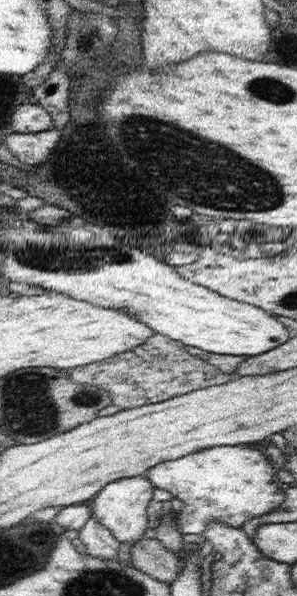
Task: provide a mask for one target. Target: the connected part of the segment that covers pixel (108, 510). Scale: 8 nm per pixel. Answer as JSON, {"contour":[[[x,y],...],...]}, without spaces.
{"contour":[[[149,475],[122,478],[108,484],[95,498],[94,514],[105,526],[108,526],[121,542],[133,542],[133,546],[143,540],[151,528],[148,515],[149,507],[155,500],[157,486]]]}

